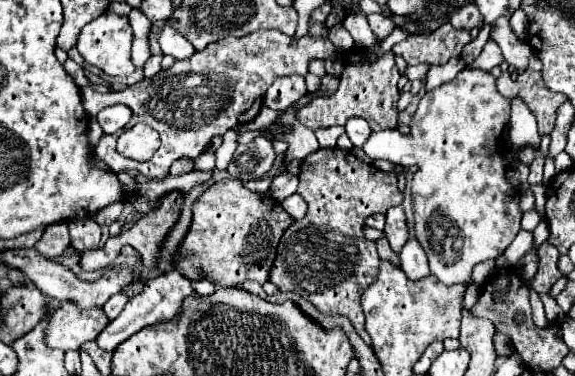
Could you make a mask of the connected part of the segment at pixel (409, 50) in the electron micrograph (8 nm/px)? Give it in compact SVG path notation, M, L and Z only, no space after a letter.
M443 24L431 34L409 36L393 46L393 54L403 56L407 64L441 66L453 56L461 56L461 50L471 42L469 30L457 30L451 24Z

